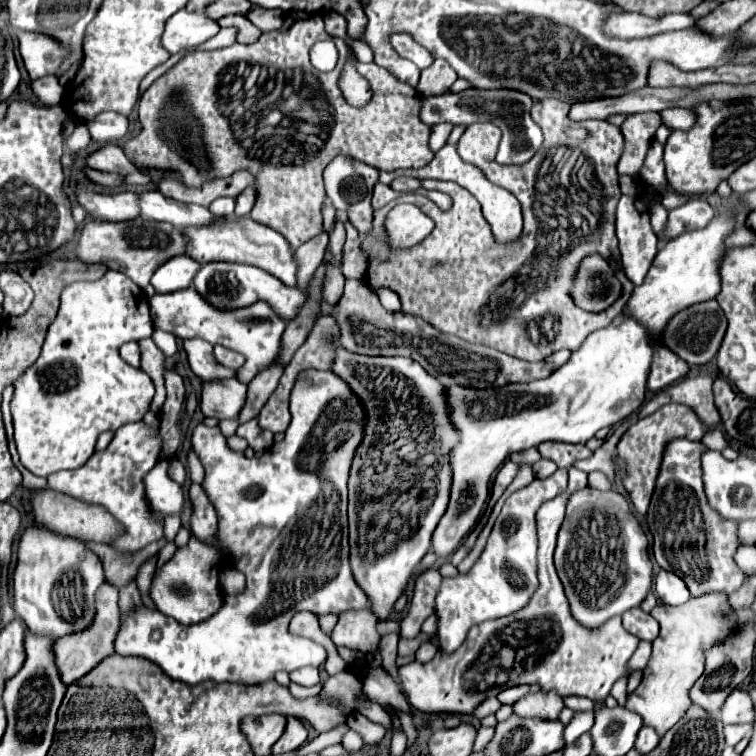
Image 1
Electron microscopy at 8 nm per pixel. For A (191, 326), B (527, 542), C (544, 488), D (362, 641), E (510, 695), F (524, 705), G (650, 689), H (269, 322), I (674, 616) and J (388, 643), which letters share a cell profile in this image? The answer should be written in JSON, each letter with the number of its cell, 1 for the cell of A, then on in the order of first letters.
{"A":1,"B":2,"C":2,"D":3,"E":4,"F":5,"G":6,"H":1,"I":6,"J":7}

